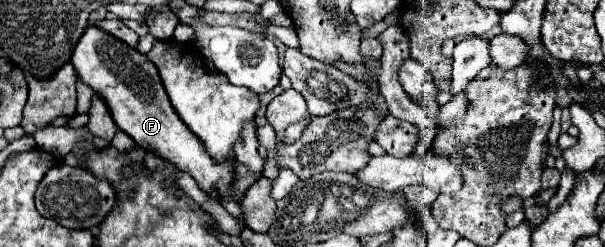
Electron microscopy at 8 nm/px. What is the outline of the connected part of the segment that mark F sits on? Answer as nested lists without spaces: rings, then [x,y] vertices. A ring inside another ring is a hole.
[[[89,24],[73,50],[71,64],[75,66],[81,82],[107,104],[119,130],[129,134],[137,146],[145,150],[149,148],[153,154],[191,174],[203,192],[209,192],[209,188],[215,186],[219,196],[237,200],[237,196],[229,190],[233,182],[233,164],[213,164],[213,160],[209,160],[207,152],[201,148],[201,140],[197,140],[197,136],[193,136],[193,132],[181,124],[177,112],[173,112],[157,68],[147,60],[145,54],[129,48],[129,44],[117,40],[109,32]]]

